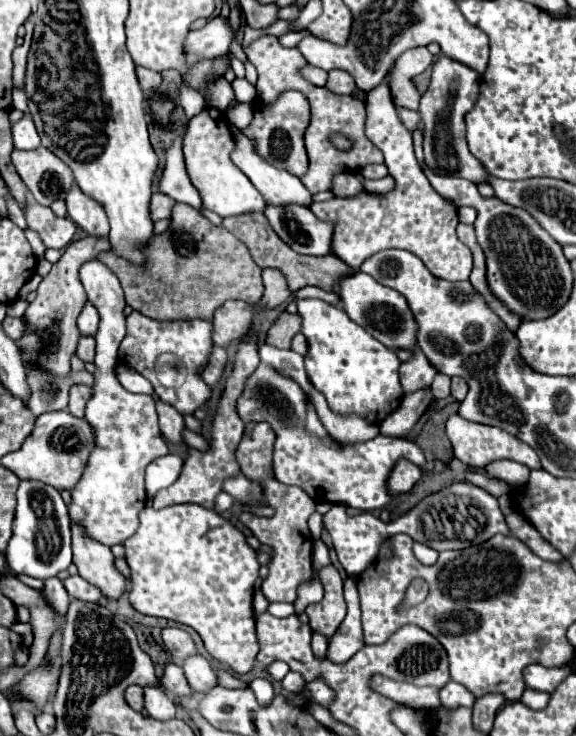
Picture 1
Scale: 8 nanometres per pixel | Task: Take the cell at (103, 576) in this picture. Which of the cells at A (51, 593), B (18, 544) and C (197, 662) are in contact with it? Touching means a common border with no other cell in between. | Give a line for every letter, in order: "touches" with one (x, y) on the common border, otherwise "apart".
A: apart
B: touches (71, 542)
C: apart

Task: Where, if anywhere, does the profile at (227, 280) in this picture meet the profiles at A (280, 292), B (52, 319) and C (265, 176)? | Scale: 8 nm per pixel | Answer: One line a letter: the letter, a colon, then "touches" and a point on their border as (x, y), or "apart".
A: touches (263, 287)
B: touches (101, 252)
C: apart

